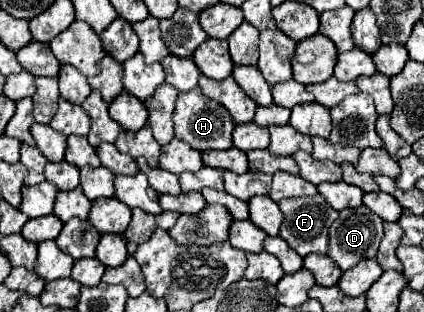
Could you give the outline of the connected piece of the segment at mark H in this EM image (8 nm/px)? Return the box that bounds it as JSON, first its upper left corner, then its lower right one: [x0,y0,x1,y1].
[174,87,234,151]

